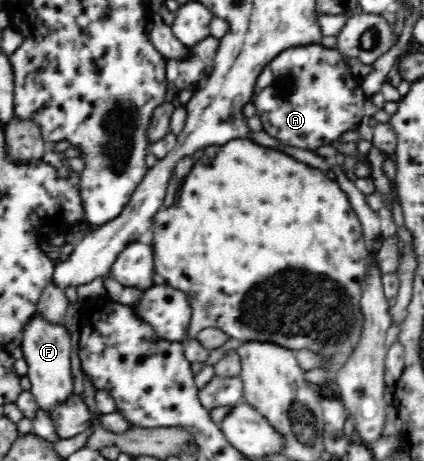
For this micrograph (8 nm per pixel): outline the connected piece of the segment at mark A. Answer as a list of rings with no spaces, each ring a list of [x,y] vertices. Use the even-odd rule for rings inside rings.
[[[308,44],[287,48],[266,65],[254,88],[251,102],[256,114],[264,124],[264,132],[286,146],[296,146],[304,150],[316,150],[320,146],[330,146],[348,130],[356,130],[364,117],[364,106],[368,100],[362,89],[362,79],[355,76],[344,56],[337,48],[322,44]]]

